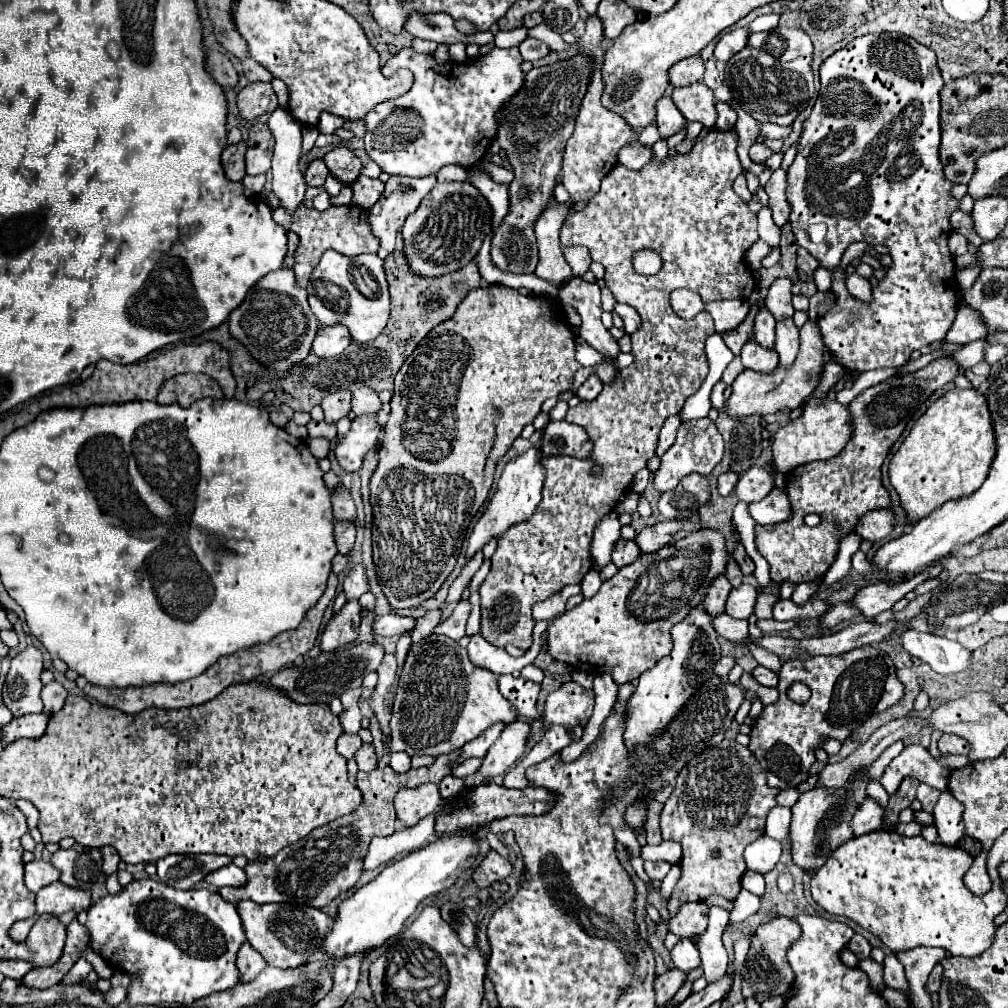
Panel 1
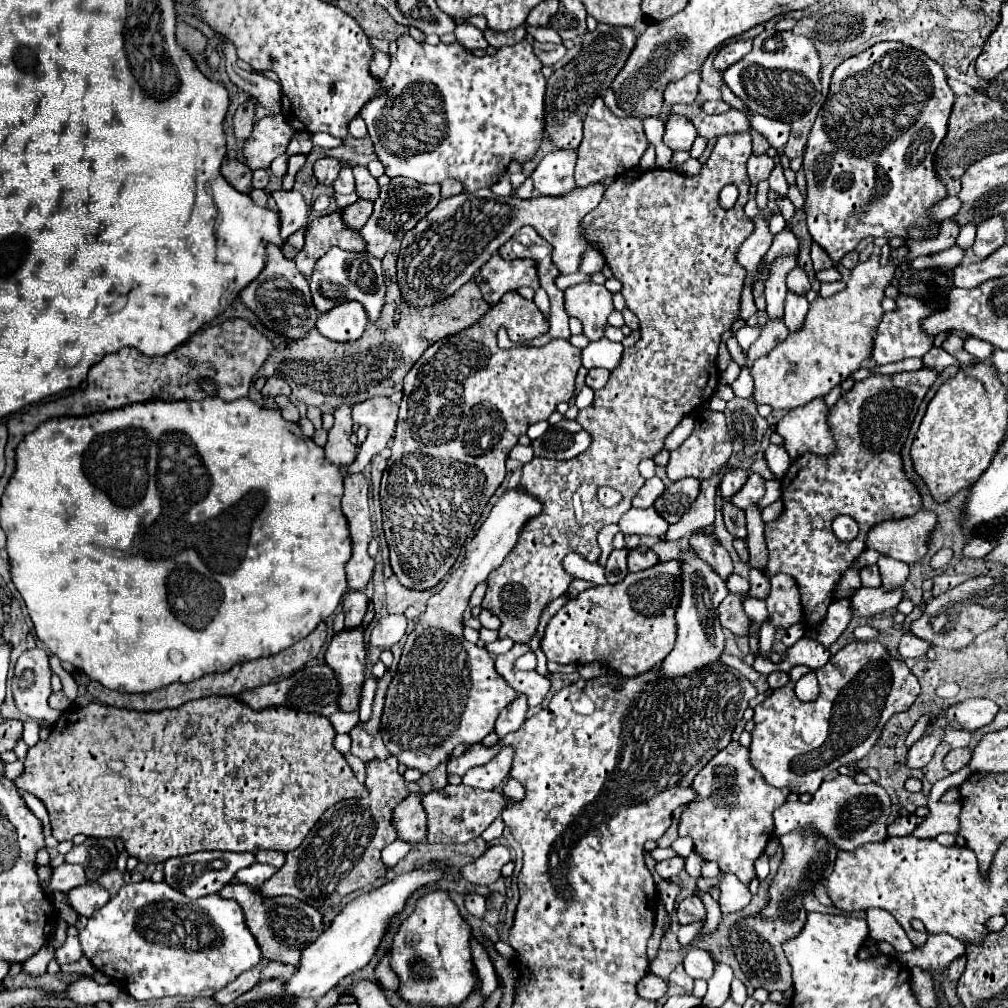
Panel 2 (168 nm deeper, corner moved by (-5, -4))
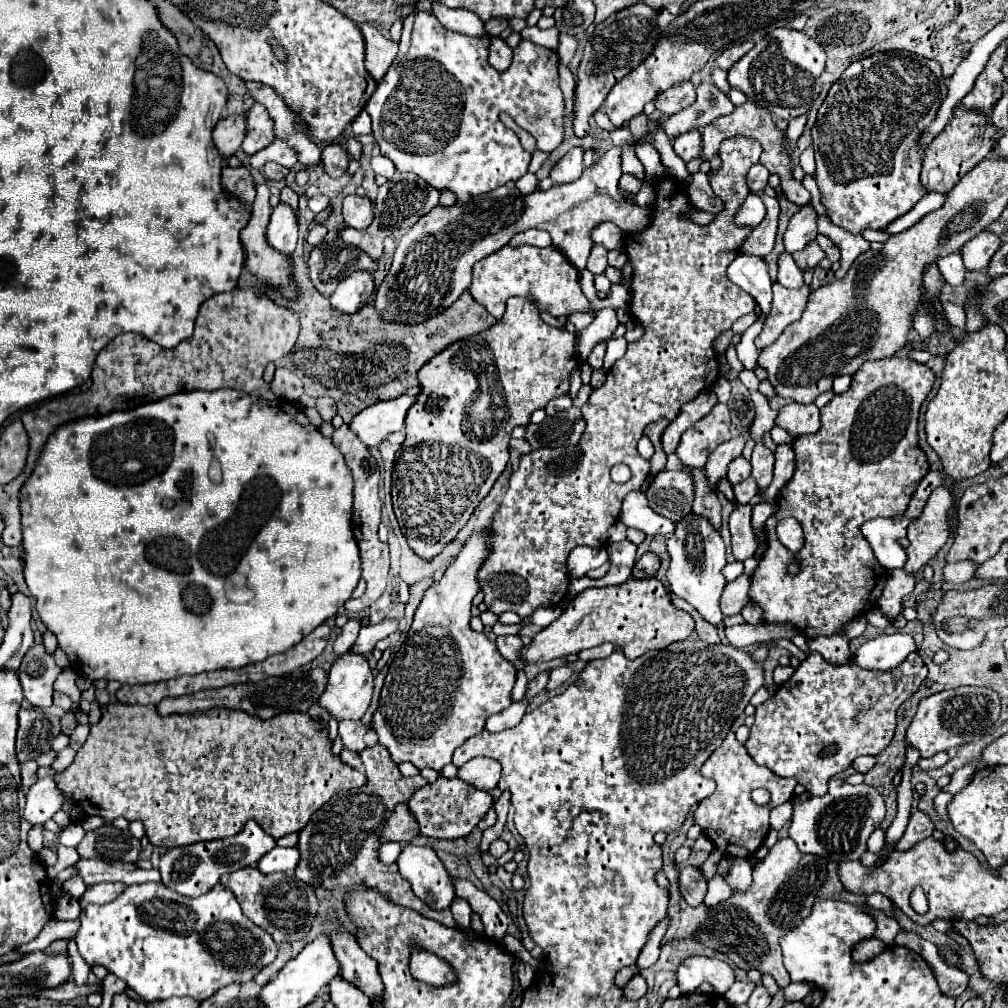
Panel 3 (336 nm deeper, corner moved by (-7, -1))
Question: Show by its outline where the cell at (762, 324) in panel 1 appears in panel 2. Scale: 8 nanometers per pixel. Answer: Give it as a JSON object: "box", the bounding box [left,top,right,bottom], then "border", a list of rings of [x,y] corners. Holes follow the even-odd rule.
{"box":[765,254,799,316],"border":[[[783,254],[783,256],[777,256],[775,262],[771,264],[769,276],[765,280],[765,298],[767,298],[769,316],[781,316],[785,294],[787,294],[785,278],[789,270],[797,266],[797,260],[799,260],[799,254]]]}

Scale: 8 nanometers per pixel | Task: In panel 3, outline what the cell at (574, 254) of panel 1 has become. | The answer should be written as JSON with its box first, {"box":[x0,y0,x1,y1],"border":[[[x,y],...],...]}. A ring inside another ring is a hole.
{"box":[587,245,607,273],"border":[[[593,245],[589,261],[587,261],[587,269],[591,273],[603,273],[607,267],[607,249],[601,245]]]}

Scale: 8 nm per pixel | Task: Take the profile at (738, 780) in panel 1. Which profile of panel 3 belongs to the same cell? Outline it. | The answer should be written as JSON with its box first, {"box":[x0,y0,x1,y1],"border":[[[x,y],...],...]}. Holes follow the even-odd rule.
{"box":[693,731,797,857],"border":[[[729,731],[721,747],[705,761],[705,765],[701,767],[701,775],[707,779],[715,779],[717,789],[711,797],[703,799],[697,805],[693,813],[695,825],[699,825],[705,831],[707,839],[711,839],[713,845],[725,857],[749,857],[749,855],[753,857],[769,833],[771,809],[783,805],[793,797],[793,787],[797,785],[795,779],[777,777],[771,769],[753,763],[745,747],[735,739],[733,731]],[[753,789],[767,789],[771,793],[771,801],[767,805],[753,803],[751,799]]]}

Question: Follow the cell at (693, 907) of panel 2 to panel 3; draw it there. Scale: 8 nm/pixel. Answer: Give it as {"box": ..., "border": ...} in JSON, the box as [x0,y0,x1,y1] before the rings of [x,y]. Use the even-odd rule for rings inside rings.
{"box":[679,867,707,907],"border":[[[685,867],[679,873],[679,887],[681,887],[681,895],[683,899],[691,905],[697,907],[703,903],[703,897],[707,893],[707,883],[701,877],[697,867]]]}

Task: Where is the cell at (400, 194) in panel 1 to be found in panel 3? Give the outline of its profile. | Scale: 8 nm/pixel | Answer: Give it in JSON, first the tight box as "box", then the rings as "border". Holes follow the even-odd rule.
{"box":[341,173,441,259],"border":[[[395,173],[387,183],[383,183],[379,187],[379,193],[377,193],[377,199],[375,199],[375,217],[373,217],[373,223],[367,229],[361,229],[361,231],[347,227],[343,231],[343,235],[341,235],[341,239],[347,245],[363,249],[373,259],[379,259],[381,253],[383,253],[383,241],[385,241],[385,237],[391,235],[391,233],[395,233],[395,231],[413,227],[425,213],[429,213],[439,203],[439,197],[441,197],[439,189],[435,189],[429,183],[417,179],[415,175]]]}

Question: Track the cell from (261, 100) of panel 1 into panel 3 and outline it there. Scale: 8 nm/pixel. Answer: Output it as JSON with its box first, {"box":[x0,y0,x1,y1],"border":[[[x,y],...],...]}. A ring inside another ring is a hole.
{"box":[213,115,247,157],"border":[[[229,115],[217,123],[213,131],[213,143],[223,157],[231,157],[241,147],[245,133],[247,133],[247,119],[243,115]]]}

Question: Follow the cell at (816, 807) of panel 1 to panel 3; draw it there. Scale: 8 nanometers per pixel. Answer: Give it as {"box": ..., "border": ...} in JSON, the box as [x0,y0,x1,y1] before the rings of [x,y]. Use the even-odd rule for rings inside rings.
{"box":[697,839,827,989],"border":[[[781,839],[753,869],[753,883],[747,893],[735,893],[727,901],[715,905],[709,917],[701,923],[697,937],[711,949],[727,953],[737,967],[771,975],[783,989],[791,983],[783,965],[779,939],[791,929],[799,927],[805,917],[811,915],[811,907],[817,899],[817,879],[821,885],[827,879],[827,859],[819,855],[805,855],[797,849],[793,839]]]}

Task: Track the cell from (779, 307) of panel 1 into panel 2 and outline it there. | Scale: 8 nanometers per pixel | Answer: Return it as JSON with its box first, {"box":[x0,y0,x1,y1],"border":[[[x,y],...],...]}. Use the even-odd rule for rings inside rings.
{"box":[787,266,811,294],"border":[[[801,266],[793,268],[787,276],[787,288],[797,292],[797,294],[805,294],[811,290],[811,284],[809,284],[809,276],[805,274],[805,270]]]}

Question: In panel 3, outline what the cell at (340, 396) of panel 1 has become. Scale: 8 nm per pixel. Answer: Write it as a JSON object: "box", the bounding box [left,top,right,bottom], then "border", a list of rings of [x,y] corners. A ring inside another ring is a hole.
{"box":[333,425,389,613],"border":[[[341,425],[339,429],[335,429],[333,433],[333,445],[343,453],[345,457],[345,465],[351,469],[353,473],[353,481],[355,481],[355,491],[353,491],[353,533],[357,535],[357,545],[359,545],[359,551],[361,551],[361,575],[363,579],[367,581],[367,589],[365,593],[355,599],[355,601],[347,601],[345,603],[345,609],[349,613],[355,613],[355,611],[361,611],[361,609],[367,609],[369,605],[373,605],[385,591],[385,585],[387,585],[387,571],[389,571],[389,549],[385,543],[379,541],[377,537],[377,527],[381,523],[381,501],[379,501],[379,495],[377,495],[377,485],[379,485],[379,479],[381,479],[381,473],[377,469],[377,463],[375,459],[369,455],[367,447],[359,441],[359,437],[349,429],[349,425]]]}

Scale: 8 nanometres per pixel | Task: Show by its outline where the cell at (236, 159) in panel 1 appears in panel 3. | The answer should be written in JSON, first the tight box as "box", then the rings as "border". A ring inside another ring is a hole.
{"box":[221,165,255,203],"border":[[[225,165],[221,183],[229,193],[235,193],[235,197],[243,199],[245,203],[253,203],[253,199],[255,199],[255,183],[253,183],[253,177],[251,177],[247,167],[243,167],[243,165],[239,165],[239,167]]]}

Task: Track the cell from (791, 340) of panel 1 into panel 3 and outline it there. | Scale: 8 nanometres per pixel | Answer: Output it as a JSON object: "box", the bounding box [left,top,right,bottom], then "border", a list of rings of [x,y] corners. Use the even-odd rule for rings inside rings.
{"box":[777,253,803,289],"border":[[[783,253],[779,257],[777,283],[781,283],[787,289],[799,289],[799,287],[803,287],[803,273],[799,273],[799,267],[795,267],[793,257],[787,255],[787,253]]]}

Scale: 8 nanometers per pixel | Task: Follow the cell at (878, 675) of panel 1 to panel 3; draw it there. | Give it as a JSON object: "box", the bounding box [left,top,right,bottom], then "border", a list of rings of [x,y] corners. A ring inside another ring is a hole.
{"box":[745,653,927,795],"border":[[[809,653],[807,659],[799,663],[793,677],[771,699],[757,707],[755,725],[751,727],[745,749],[757,765],[769,767],[779,777],[793,777],[797,783],[807,787],[811,795],[823,795],[827,791],[827,781],[845,771],[855,757],[877,755],[887,747],[895,733],[897,707],[919,689],[925,677],[927,667],[917,653],[911,653],[899,667],[893,667],[891,671],[867,671],[855,667],[853,661],[833,665],[819,653]]]}

